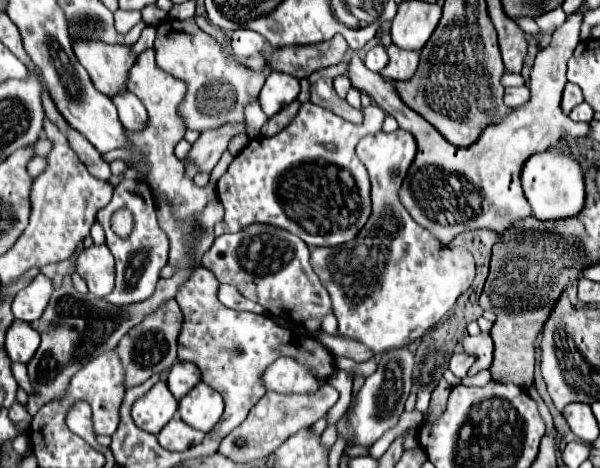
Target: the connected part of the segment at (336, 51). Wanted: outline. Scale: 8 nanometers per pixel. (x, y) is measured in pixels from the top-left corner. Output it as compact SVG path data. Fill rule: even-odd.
M334 36L322 44L284 46L274 48L268 58L270 72L286 72L294 78L308 78L312 72L340 64L348 52L348 44L342 36Z

